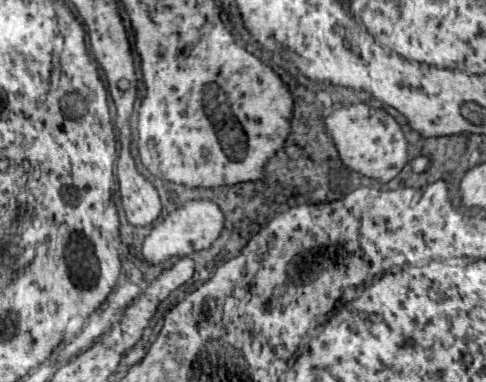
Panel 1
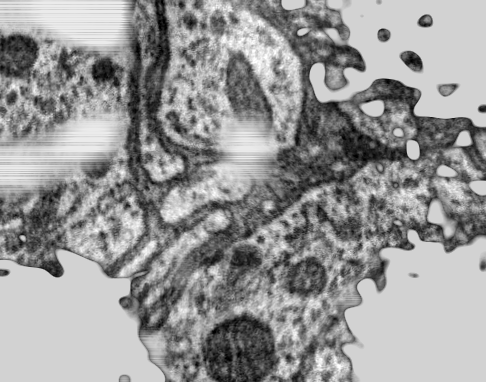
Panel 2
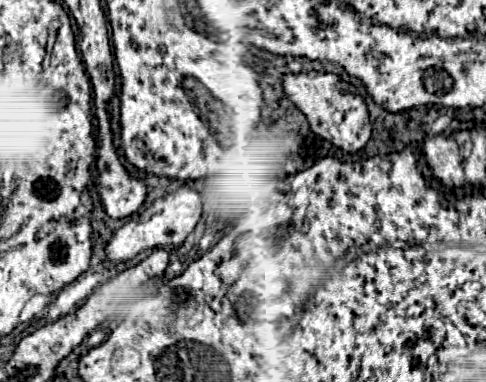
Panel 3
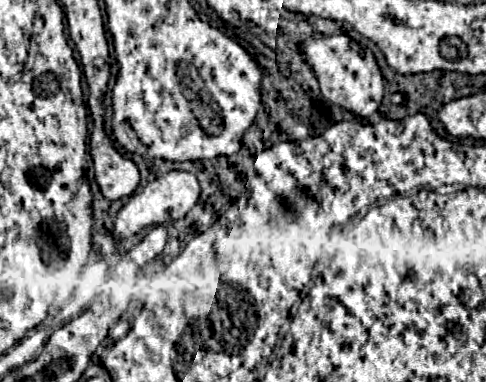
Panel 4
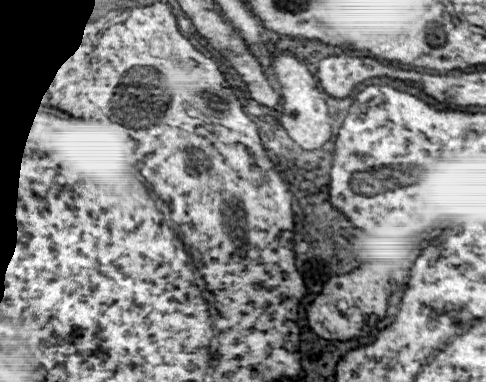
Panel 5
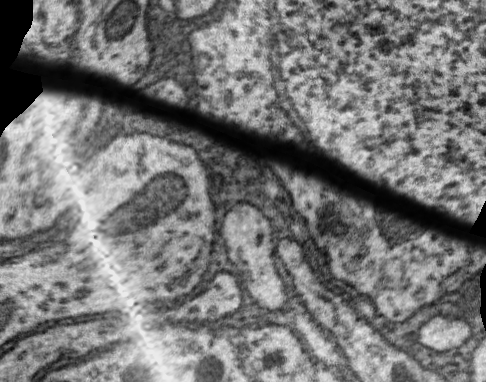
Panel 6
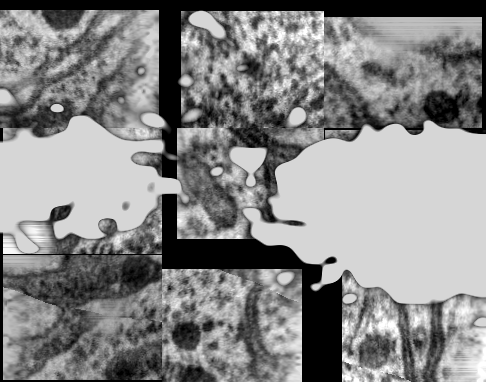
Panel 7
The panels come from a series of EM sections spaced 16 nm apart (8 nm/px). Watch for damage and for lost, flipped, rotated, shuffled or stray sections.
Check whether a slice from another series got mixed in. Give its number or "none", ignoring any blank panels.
none

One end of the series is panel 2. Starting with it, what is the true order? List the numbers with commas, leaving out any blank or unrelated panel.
2, 6, 3, 5, 4, 1, 7

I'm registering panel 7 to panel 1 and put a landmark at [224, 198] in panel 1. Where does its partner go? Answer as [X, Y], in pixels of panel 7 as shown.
[31, 286]

